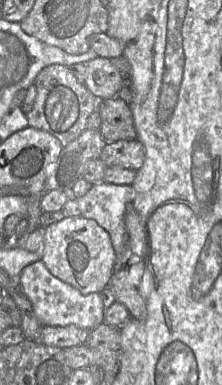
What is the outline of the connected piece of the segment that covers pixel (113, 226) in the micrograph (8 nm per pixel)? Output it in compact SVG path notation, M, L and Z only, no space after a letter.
M103 181L93 184L86 195L75 199L80 207L80 216L94 219L107 230L116 255L121 254L127 245L125 215L127 204L133 201L133 186Z

